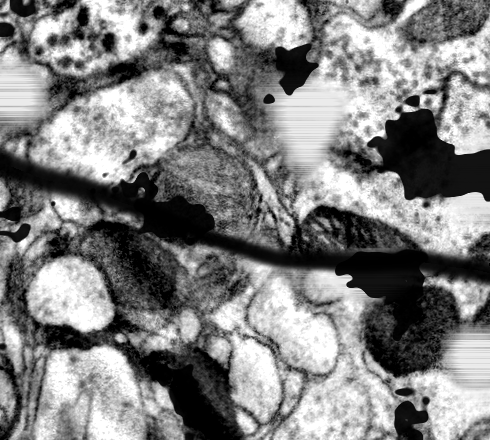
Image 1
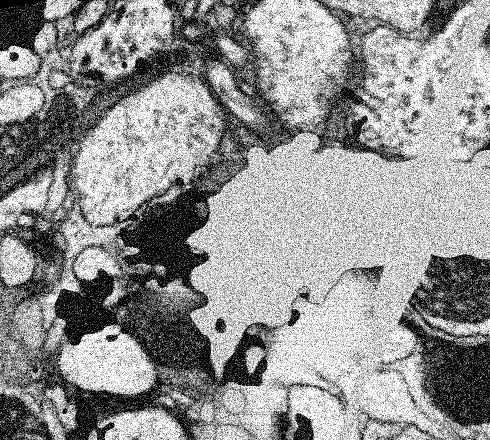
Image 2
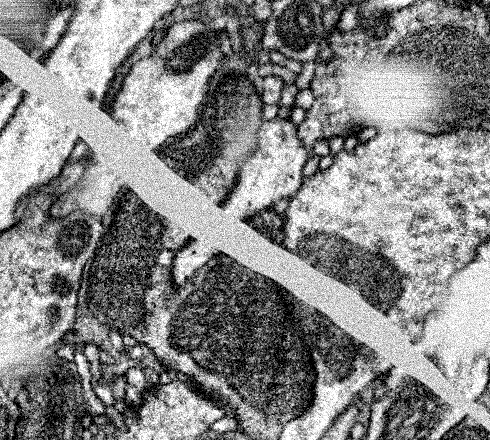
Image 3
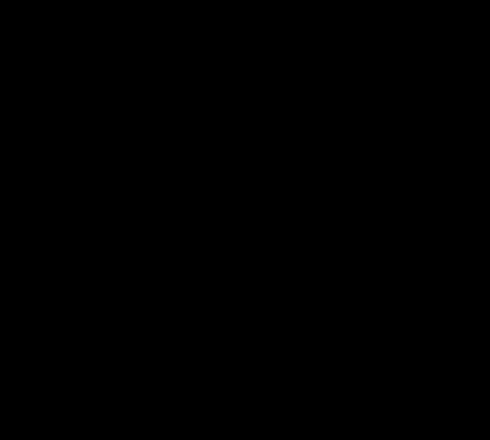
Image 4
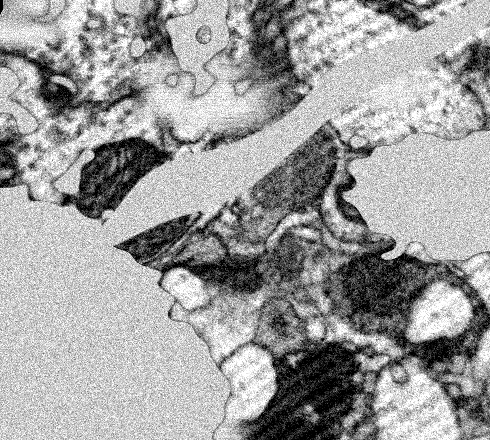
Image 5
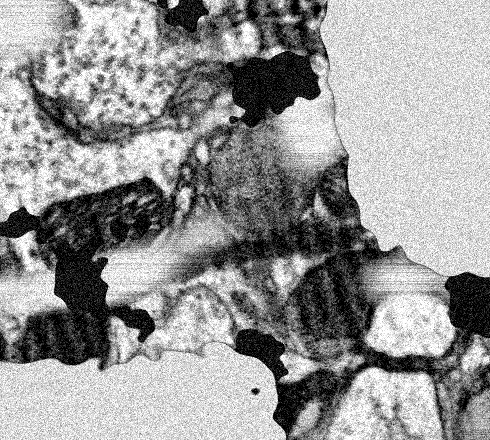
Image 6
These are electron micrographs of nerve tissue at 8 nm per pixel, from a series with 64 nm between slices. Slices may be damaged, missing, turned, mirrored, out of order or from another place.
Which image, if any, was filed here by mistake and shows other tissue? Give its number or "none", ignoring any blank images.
3

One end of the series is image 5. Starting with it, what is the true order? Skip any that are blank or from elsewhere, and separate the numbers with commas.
5, 2, 1, 6

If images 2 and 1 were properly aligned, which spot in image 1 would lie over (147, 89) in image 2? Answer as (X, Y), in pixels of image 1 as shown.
(120, 78)

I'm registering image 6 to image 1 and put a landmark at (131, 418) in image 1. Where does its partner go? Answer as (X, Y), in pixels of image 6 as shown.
(346, 437)

